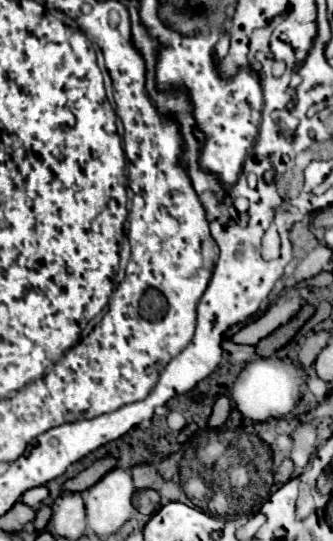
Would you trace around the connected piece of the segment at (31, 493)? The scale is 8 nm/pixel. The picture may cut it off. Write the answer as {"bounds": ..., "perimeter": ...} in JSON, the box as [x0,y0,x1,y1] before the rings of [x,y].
{"bounds":[22,486,48,508],"perimeter":[[[38,486],[38,488],[26,490],[26,494],[22,494],[22,502],[32,506],[32,508],[38,508],[46,498],[48,498],[48,488],[46,486]]]}

